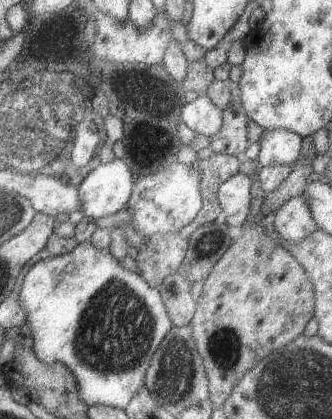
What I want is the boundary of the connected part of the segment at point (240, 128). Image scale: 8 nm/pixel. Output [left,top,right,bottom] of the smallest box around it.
[210,61,250,156]

